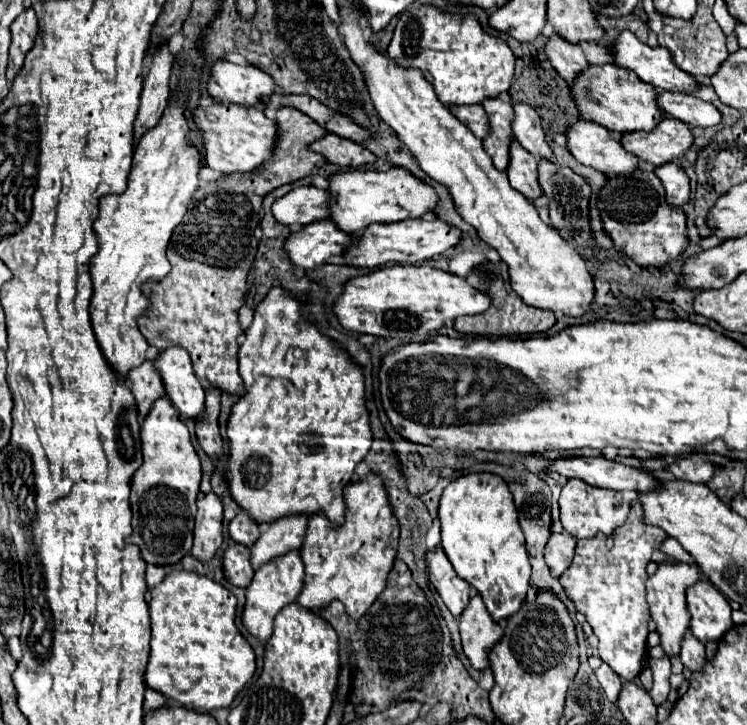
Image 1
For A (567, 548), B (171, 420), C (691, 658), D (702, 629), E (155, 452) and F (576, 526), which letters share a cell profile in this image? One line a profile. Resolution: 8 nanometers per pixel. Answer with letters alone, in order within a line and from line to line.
A
B E
C
D
F

